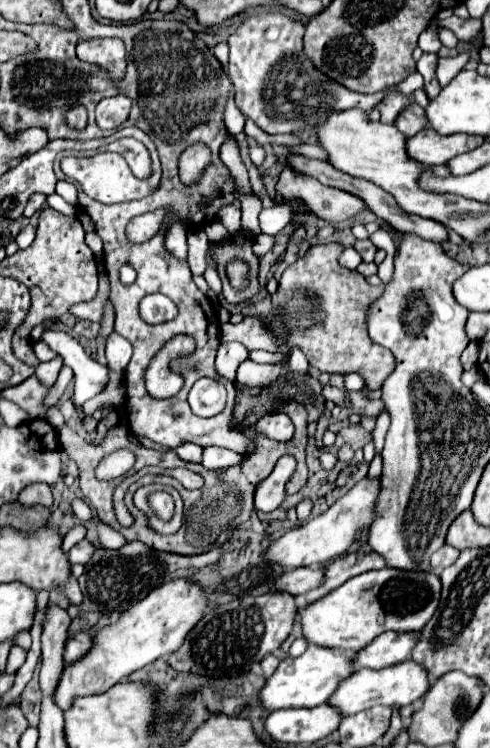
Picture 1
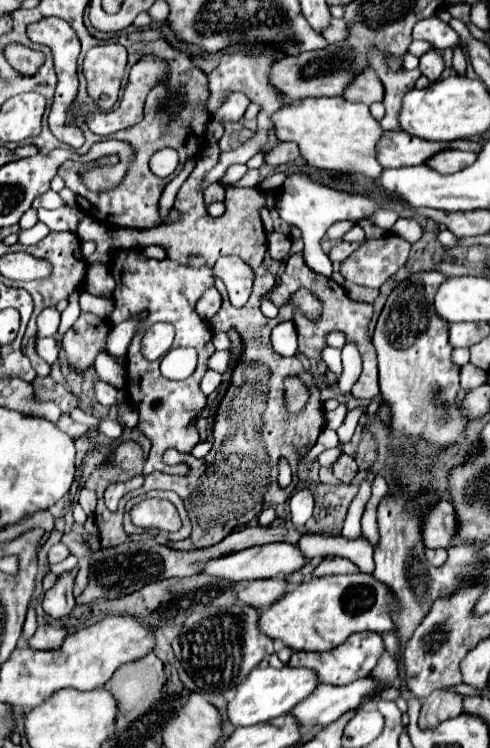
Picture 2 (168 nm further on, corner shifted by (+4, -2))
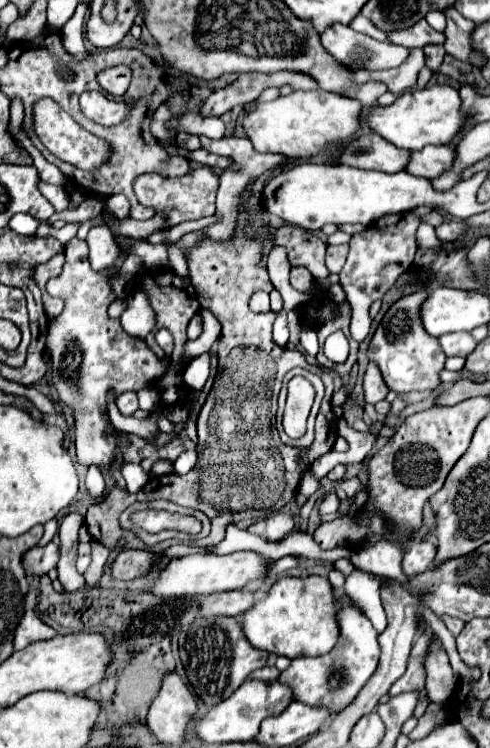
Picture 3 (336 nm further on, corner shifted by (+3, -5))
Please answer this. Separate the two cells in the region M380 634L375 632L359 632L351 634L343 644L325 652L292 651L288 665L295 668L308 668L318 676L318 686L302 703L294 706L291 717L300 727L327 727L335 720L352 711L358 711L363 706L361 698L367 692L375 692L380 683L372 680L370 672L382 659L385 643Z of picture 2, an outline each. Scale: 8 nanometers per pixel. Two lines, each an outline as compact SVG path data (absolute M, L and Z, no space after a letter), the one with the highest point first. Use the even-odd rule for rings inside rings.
M359 632L351 634L343 644L325 652L292 651L288 665L295 668L308 668L318 676L319 684L332 686L344 686L353 683L354 680L370 677L370 672L382 659L385 651L385 643L380 634L375 632Z
M371 677L354 680L344 686L318 684L310 696L294 706L291 717L300 727L327 727L335 720L363 706L361 698L367 692L375 692L380 683Z

